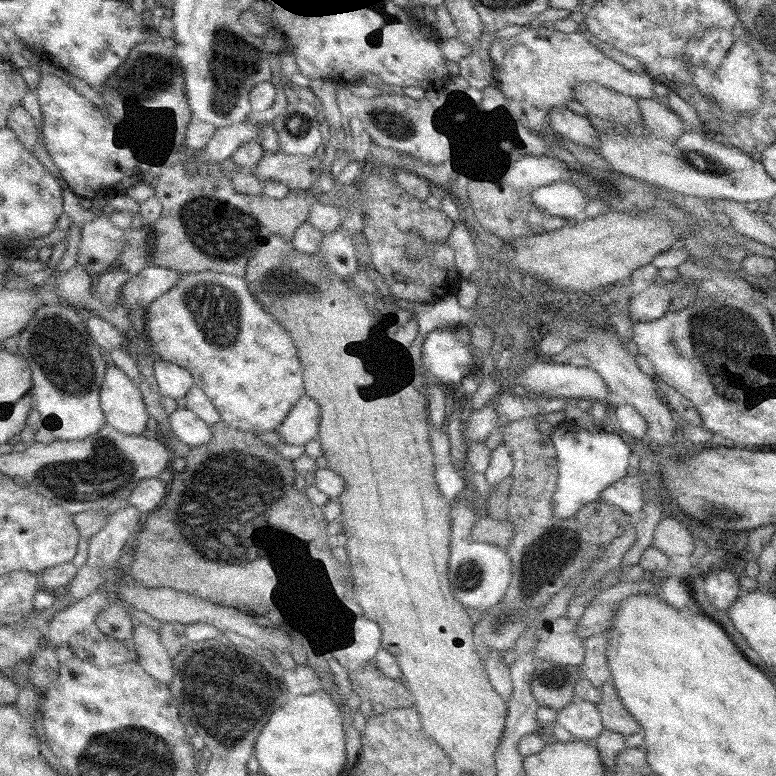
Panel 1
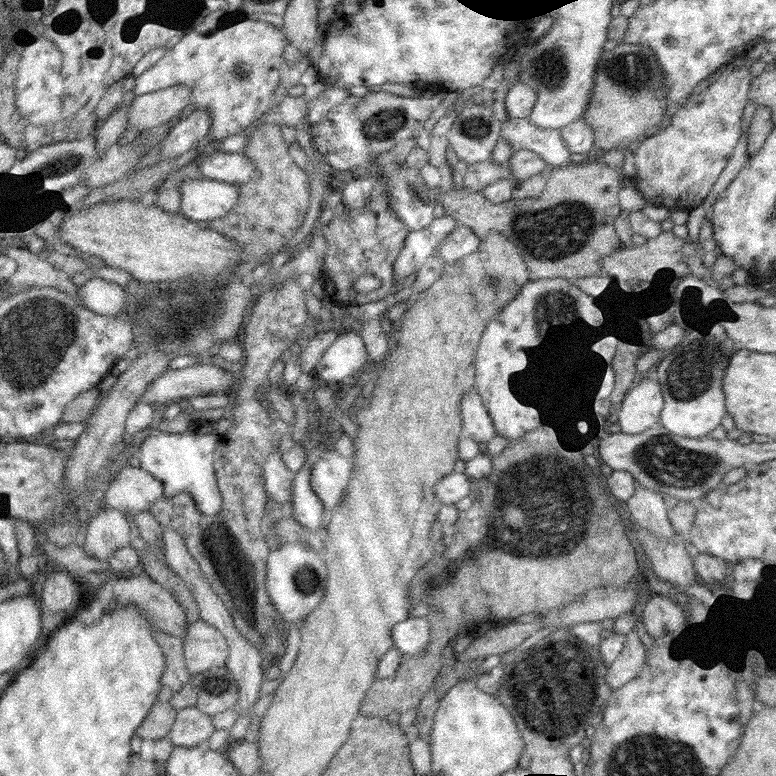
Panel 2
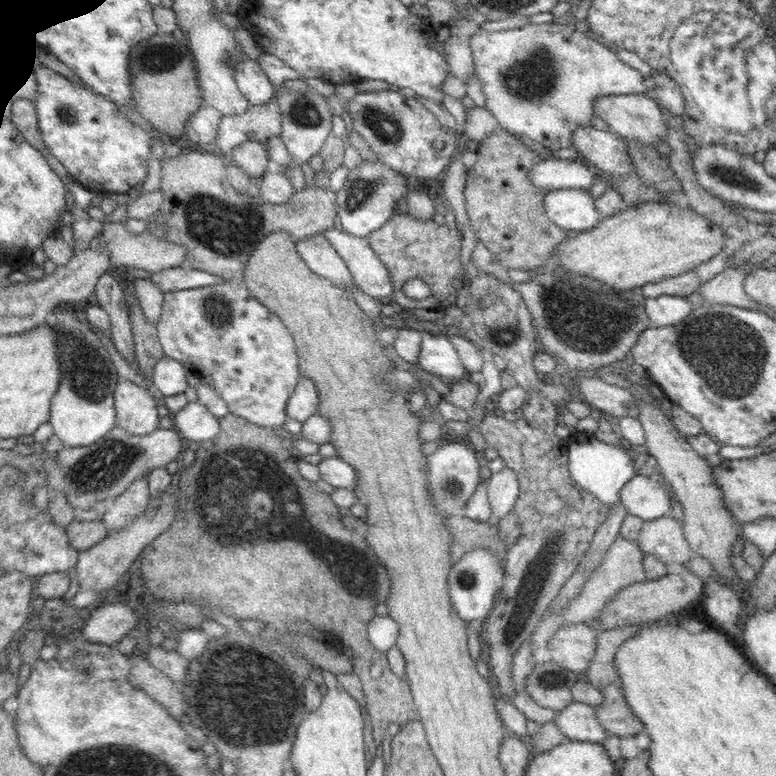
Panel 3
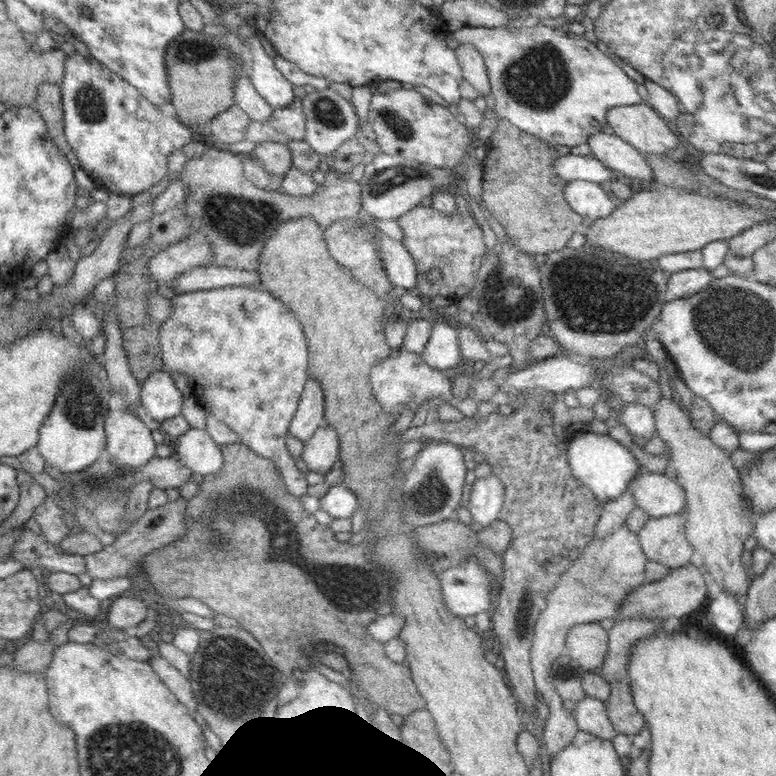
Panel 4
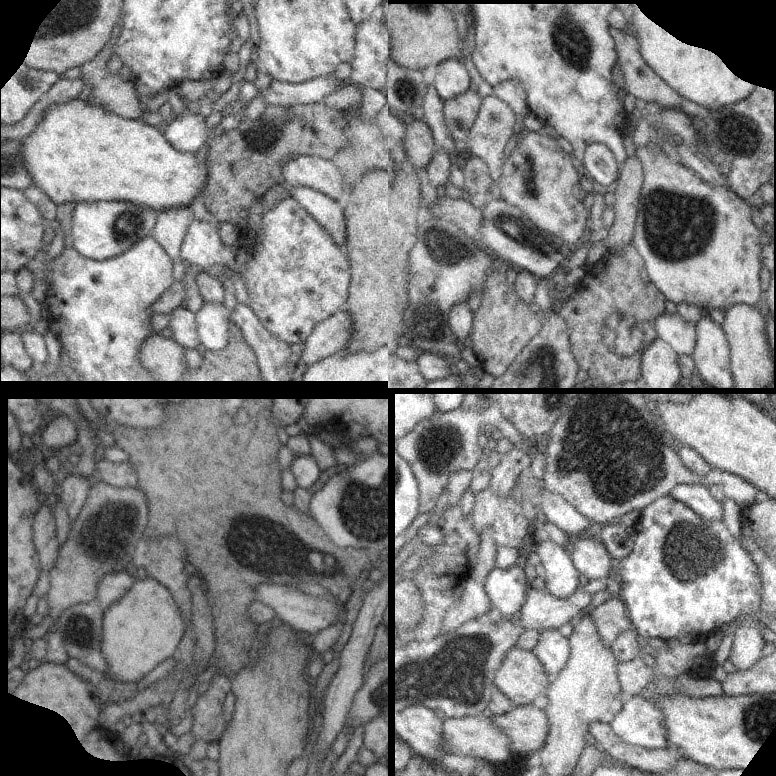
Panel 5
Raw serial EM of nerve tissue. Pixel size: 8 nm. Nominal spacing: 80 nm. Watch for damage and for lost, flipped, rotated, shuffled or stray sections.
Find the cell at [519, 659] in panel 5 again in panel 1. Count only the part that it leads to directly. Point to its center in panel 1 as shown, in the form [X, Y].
[673, 538]

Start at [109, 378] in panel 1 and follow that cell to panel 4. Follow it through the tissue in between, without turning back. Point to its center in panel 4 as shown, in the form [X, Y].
[132, 445]

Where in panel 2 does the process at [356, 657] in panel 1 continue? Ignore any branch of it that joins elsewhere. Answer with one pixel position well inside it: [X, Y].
[409, 636]

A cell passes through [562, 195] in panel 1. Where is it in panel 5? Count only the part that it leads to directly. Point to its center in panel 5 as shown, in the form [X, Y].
[661, 375]

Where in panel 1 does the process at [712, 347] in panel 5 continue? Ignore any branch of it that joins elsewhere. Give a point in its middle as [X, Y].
[565, 122]

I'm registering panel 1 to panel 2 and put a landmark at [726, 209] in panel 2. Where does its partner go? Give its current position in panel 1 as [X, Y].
[51, 198]

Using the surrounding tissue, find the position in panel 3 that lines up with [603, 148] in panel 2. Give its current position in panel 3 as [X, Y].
[173, 137]

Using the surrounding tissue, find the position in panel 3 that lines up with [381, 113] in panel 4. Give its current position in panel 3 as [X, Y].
[365, 113]

